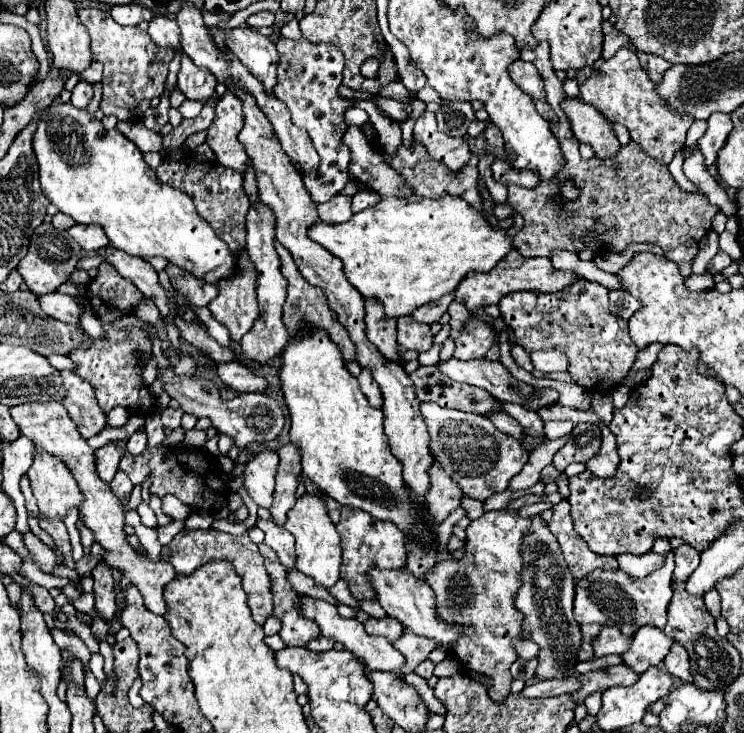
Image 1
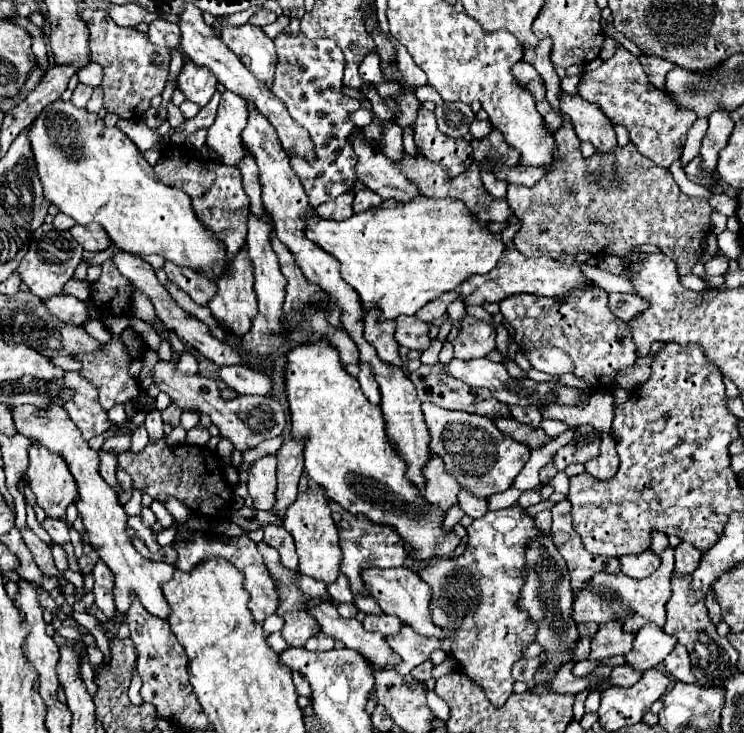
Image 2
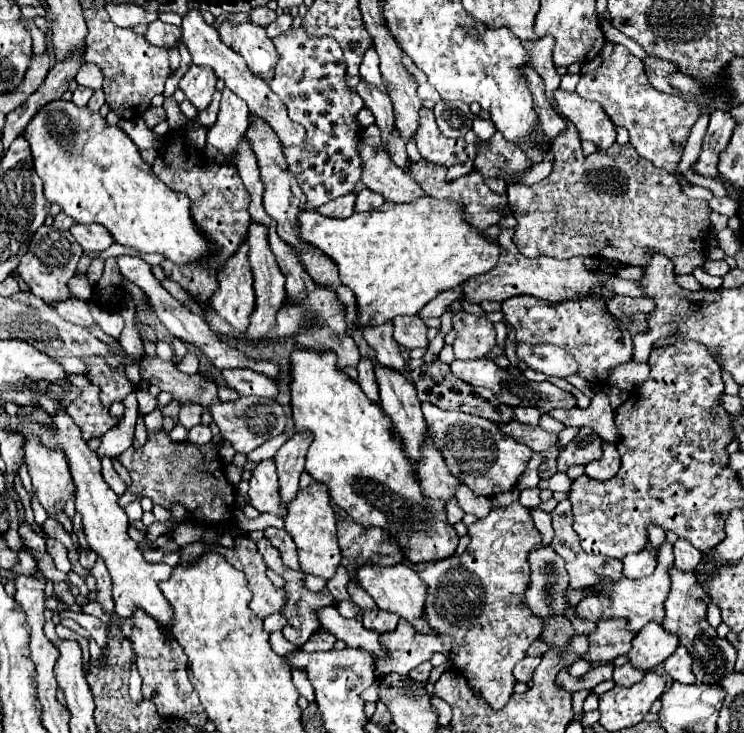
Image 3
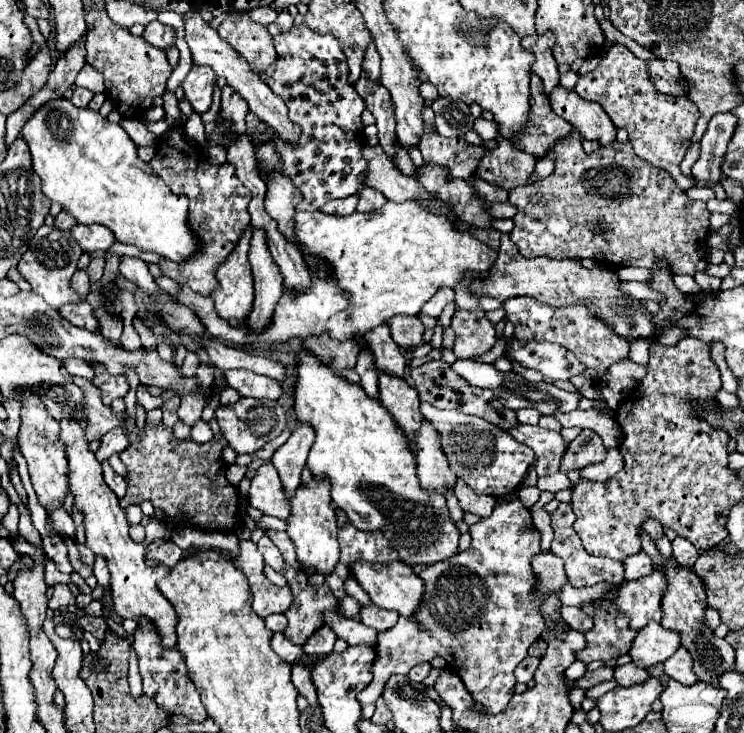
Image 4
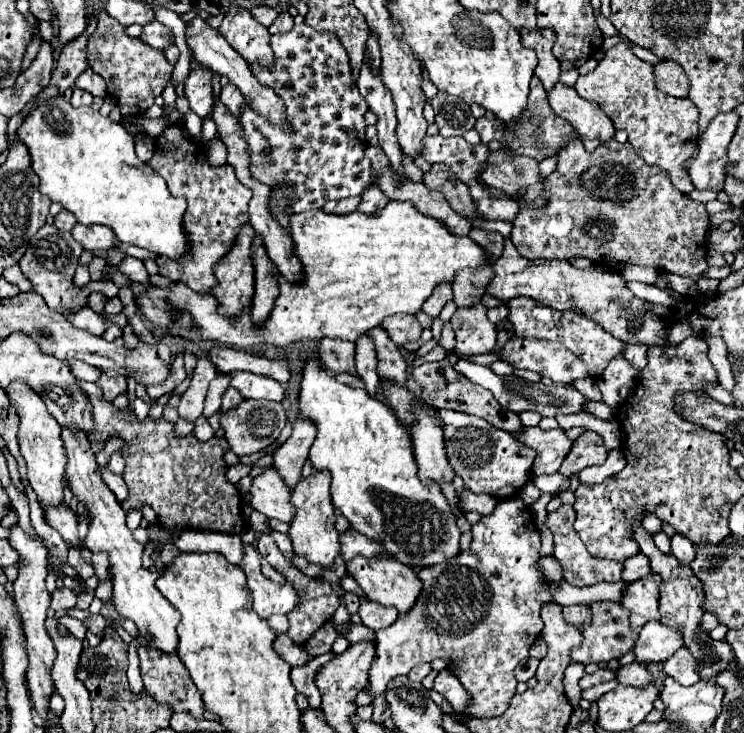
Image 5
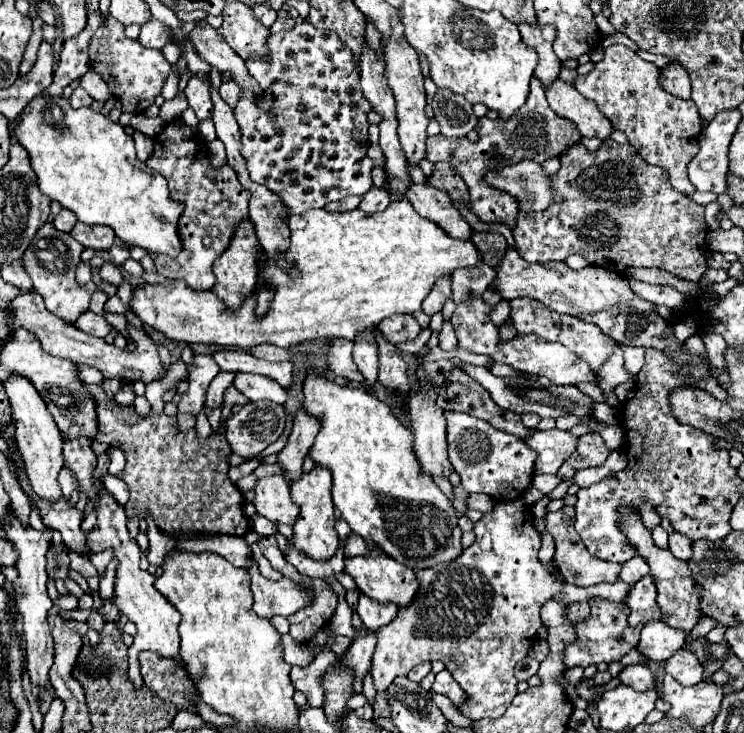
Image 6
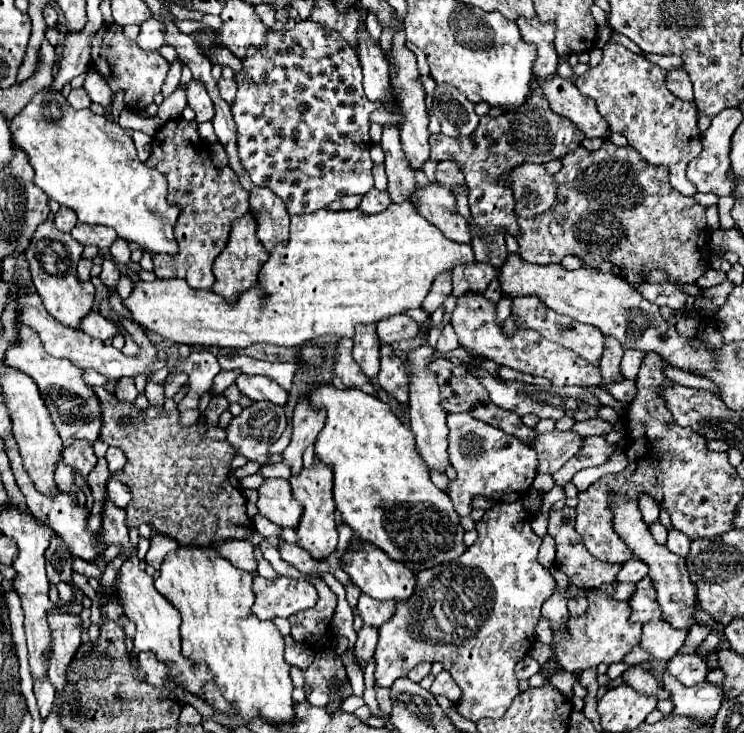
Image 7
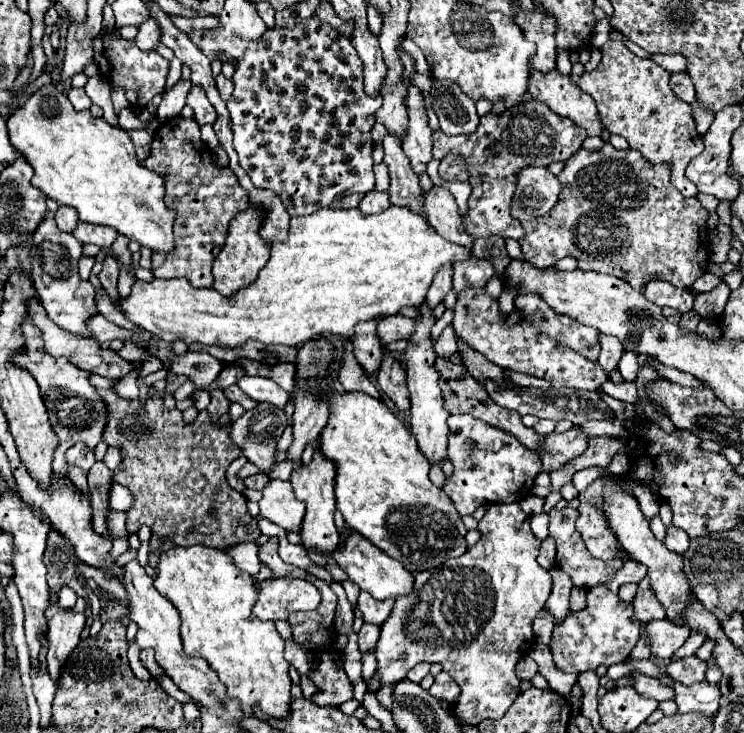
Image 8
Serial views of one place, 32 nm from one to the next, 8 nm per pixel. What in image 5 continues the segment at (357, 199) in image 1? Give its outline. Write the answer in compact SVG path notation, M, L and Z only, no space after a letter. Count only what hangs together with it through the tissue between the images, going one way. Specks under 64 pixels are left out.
M372 186L372 188L368 188L368 192L362 194L362 202L360 202L358 210L364 214L372 214L376 210L382 210L388 202L390 202L390 198L378 186Z

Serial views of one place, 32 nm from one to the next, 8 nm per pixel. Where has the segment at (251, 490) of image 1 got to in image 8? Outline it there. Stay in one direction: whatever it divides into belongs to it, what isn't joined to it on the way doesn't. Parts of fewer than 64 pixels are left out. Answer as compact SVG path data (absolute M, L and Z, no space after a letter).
M270 480L270 484L262 490L260 516L272 520L286 532L300 532L306 506L294 496L292 484L284 480Z

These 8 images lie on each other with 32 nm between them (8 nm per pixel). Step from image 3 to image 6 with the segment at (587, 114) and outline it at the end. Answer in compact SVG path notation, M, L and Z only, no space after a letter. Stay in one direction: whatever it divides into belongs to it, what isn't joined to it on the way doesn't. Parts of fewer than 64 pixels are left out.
M556 78L550 86L544 88L550 108L568 120L576 124L582 136L586 138L600 138L606 140L612 134L612 124L602 116L602 112L596 108L596 104L588 98L584 98L574 84L568 84L560 78Z

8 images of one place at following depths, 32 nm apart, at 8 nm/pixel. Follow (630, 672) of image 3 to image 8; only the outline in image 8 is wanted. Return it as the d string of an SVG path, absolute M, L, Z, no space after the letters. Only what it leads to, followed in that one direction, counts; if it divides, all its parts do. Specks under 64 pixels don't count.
M632 674L632 678L634 678L634 688L638 690L640 696L654 698L658 702L674 700L674 690L670 686L666 686L664 682L656 680L656 678L648 678L644 674Z

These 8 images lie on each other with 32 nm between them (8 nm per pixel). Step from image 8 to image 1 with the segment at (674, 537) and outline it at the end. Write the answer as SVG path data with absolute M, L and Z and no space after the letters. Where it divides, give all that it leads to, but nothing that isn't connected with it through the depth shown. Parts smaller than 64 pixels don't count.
M682 544L680 548L676 548L674 556L676 556L674 580L686 580L696 570L696 564L700 564L700 552L694 550L690 544Z

